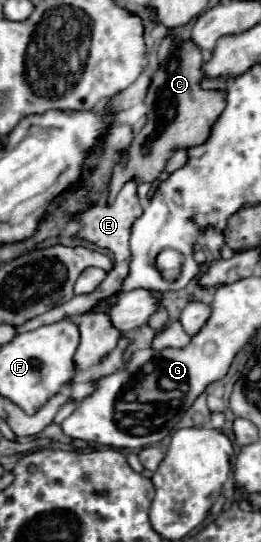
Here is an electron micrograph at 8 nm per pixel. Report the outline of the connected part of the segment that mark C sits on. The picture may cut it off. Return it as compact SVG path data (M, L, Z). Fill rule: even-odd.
M178 39L164 63L160 63L152 83L148 87L148 95L144 99L148 107L148 123L144 129L132 139L132 145L122 153L120 163L114 167L114 177L110 185L108 203L116 197L120 187L136 179L138 183L152 183L160 177L166 167L166 161L174 155L176 149L196 147L204 143L226 107L226 99L222 91L204 91L200 87L200 61L202 53L190 39Z

